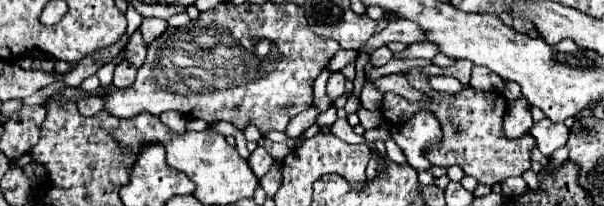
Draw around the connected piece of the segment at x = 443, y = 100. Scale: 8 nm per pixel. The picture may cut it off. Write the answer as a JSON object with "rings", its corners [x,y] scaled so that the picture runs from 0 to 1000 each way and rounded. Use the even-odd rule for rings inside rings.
{"rings":[[[755,296],[745,325],[709,316],[709,325],[679,335],[679,345],[672,345],[672,374],[682,403],[682,422],[692,442],[709,442],[715,490],[679,500],[662,461],[639,451],[629,539],[636,558],[636,587],[649,617],[662,617],[662,597],[672,597],[675,578],[682,578],[682,558],[695,529],[715,539],[715,558],[722,558],[722,578],[728,587],[732,675],[728,675],[728,694],[722,694],[722,714],[715,714],[715,733],[709,733],[709,782],[715,801],[728,801],[728,811],[762,801],[772,850],[788,859],[795,888],[818,898],[818,888],[831,888],[841,859],[864,850],[871,820],[877,820],[877,723],[887,704],[887,684],[881,675],[881,655],[868,655],[851,684],[841,684],[831,665],[831,568],[838,539],[838,481],[818,442],[781,432],[778,422],[778,335],[781,335],[781,306],[775,306],[775,296]],[[715,364],[755,374],[772,432],[765,432],[762,451],[752,451],[752,461],[715,442],[715,422],[709,403],[709,383]]]}

